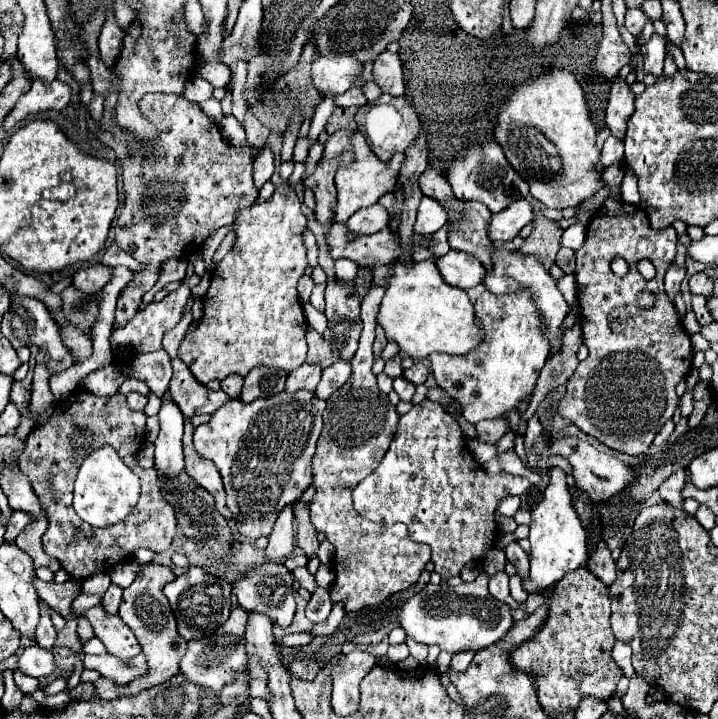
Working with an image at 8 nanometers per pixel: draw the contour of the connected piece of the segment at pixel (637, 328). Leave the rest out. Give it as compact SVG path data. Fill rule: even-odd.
M605 200L605 204L593 214L593 218L587 224L583 246L575 252L577 258L575 282L577 282L577 300L581 308L579 324L583 330L583 344L589 348L589 356L587 360L579 362L575 374L569 378L567 392L559 402L559 414L571 420L585 434L603 442L605 446L631 456L645 454L657 432L663 428L663 424L673 418L673 412L679 402L679 396L675 394L675 386L683 378L687 378L693 368L691 338L683 330L675 306L671 304L671 300L667 300L667 292L663 288L663 276L671 266L675 252L677 252L675 230L669 226L661 232L655 232L649 226L645 210L635 204L627 204L623 200ZM615 256L623 256L631 266L625 278L617 278L611 272L609 264ZM643 258L651 260L657 270L653 280L645 280L637 270L637 262ZM645 288L657 294L657 302L653 308L641 310L635 306L635 300L637 294Z

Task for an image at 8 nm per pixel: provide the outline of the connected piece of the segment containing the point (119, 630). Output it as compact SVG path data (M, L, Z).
M97 604L89 610L85 610L81 616L89 620L93 626L95 636L105 644L109 654L117 656L119 660L129 660L141 652L141 646L135 638L135 634L123 624L119 616L111 616L103 610L103 604Z

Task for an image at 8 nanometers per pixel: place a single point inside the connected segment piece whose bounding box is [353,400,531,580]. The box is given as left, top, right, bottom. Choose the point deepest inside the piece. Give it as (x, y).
(428, 480)

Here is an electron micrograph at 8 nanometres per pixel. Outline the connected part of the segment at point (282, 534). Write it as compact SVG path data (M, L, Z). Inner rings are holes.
M293 506L283 508L283 512L279 514L275 528L269 536L269 544L265 548L265 558L267 560L285 560L293 554L295 548L295 538L293 538Z

